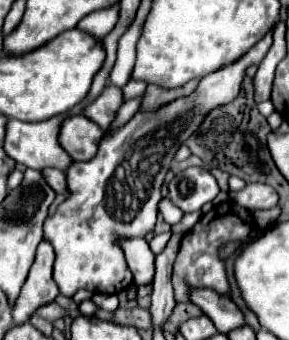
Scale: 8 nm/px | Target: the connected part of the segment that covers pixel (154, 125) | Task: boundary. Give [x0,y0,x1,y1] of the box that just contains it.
[43,31,271,297]

